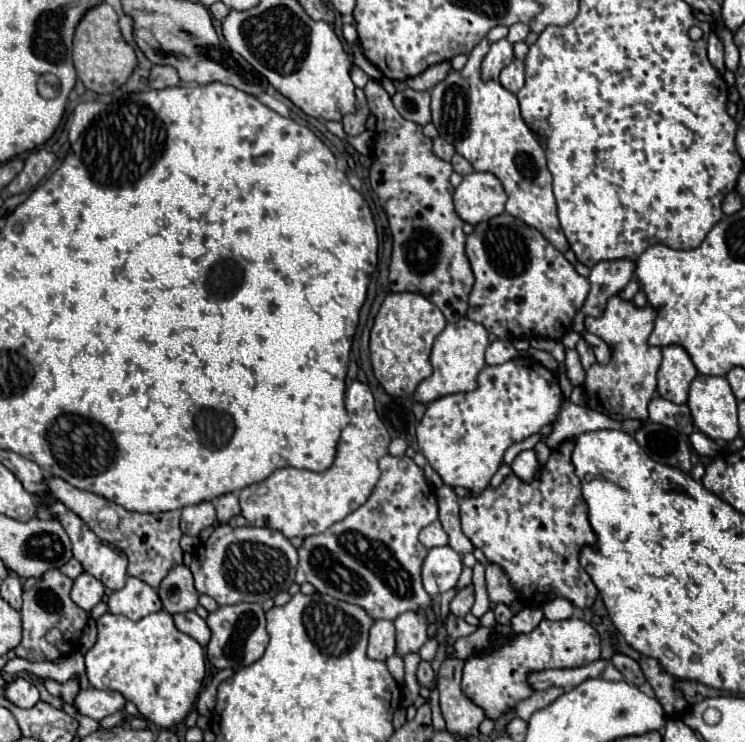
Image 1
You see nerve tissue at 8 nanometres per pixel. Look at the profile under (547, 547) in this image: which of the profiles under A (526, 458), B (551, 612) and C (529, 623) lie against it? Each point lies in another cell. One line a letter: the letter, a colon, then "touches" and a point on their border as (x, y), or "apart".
A: touches (525, 480)
B: touches (561, 598)
C: touches (533, 607)

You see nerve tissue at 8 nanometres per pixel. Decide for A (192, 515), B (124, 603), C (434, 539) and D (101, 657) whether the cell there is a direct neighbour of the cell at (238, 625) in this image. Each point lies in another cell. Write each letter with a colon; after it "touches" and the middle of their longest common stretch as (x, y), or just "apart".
A: apart
B: apart
C: apart
D: touches (205, 656)

